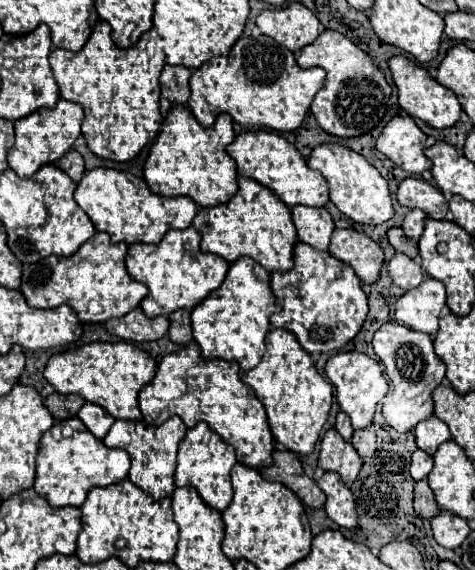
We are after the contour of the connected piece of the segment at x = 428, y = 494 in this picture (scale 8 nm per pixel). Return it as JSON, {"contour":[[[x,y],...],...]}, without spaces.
{"contour":[[[421,480],[415,484],[415,512],[419,518],[427,518],[427,520],[435,518],[441,512],[439,506],[435,504],[435,498],[427,480]]]}

